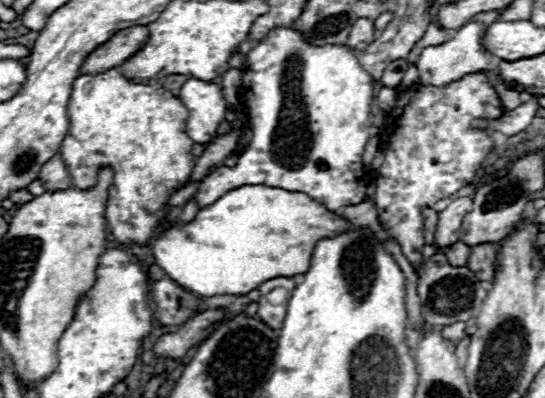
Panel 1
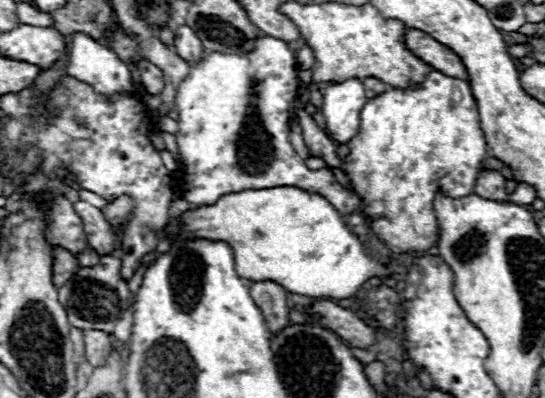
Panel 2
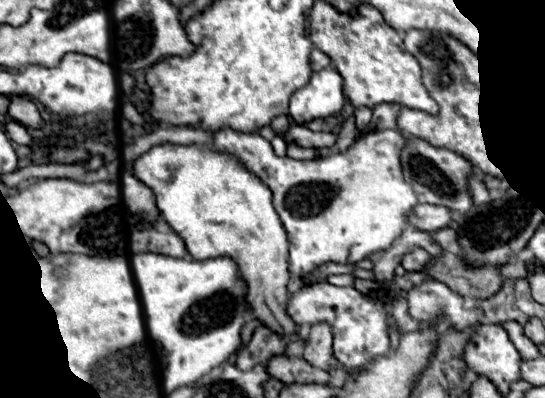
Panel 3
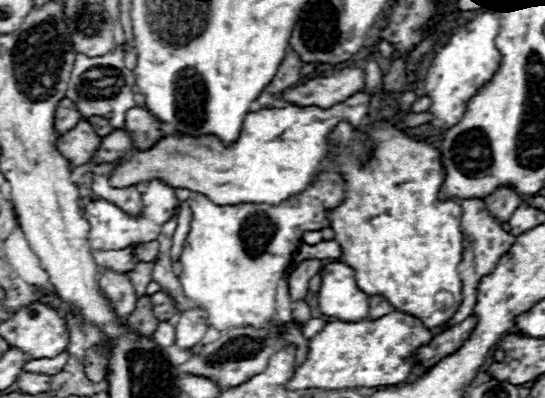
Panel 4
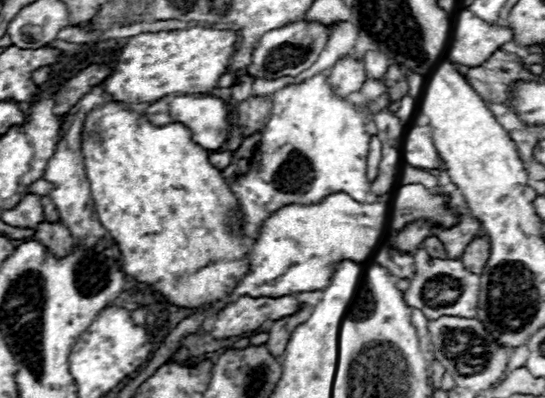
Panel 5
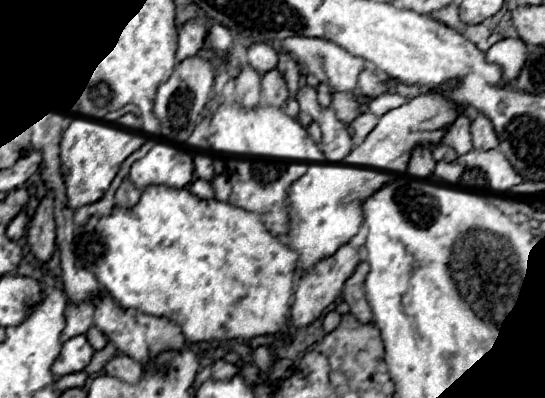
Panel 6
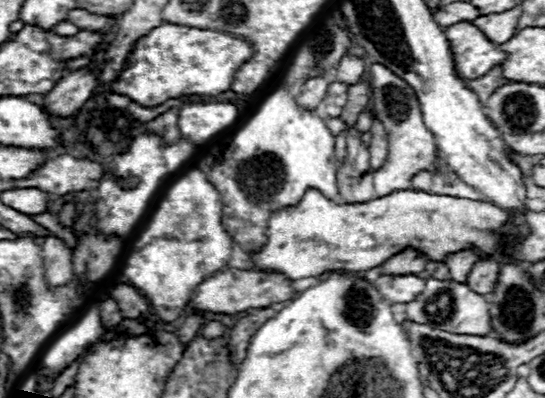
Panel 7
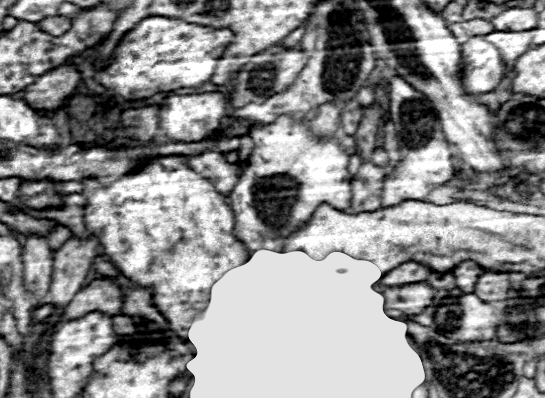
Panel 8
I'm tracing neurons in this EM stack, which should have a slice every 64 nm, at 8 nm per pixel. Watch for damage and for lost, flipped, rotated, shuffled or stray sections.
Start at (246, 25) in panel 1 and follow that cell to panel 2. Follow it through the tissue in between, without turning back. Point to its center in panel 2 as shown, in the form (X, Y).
(349, 42)

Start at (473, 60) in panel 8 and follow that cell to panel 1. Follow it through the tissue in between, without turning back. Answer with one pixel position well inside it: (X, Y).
(510, 41)

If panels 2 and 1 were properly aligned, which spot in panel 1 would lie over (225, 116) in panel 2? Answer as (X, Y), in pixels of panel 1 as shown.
(319, 116)

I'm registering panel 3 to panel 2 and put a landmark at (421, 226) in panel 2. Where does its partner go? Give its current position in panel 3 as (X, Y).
(178, 73)

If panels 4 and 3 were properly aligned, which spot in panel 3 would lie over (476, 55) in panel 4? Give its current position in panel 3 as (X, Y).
(73, 75)

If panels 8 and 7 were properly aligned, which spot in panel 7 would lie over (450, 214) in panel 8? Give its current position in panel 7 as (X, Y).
(439, 206)

